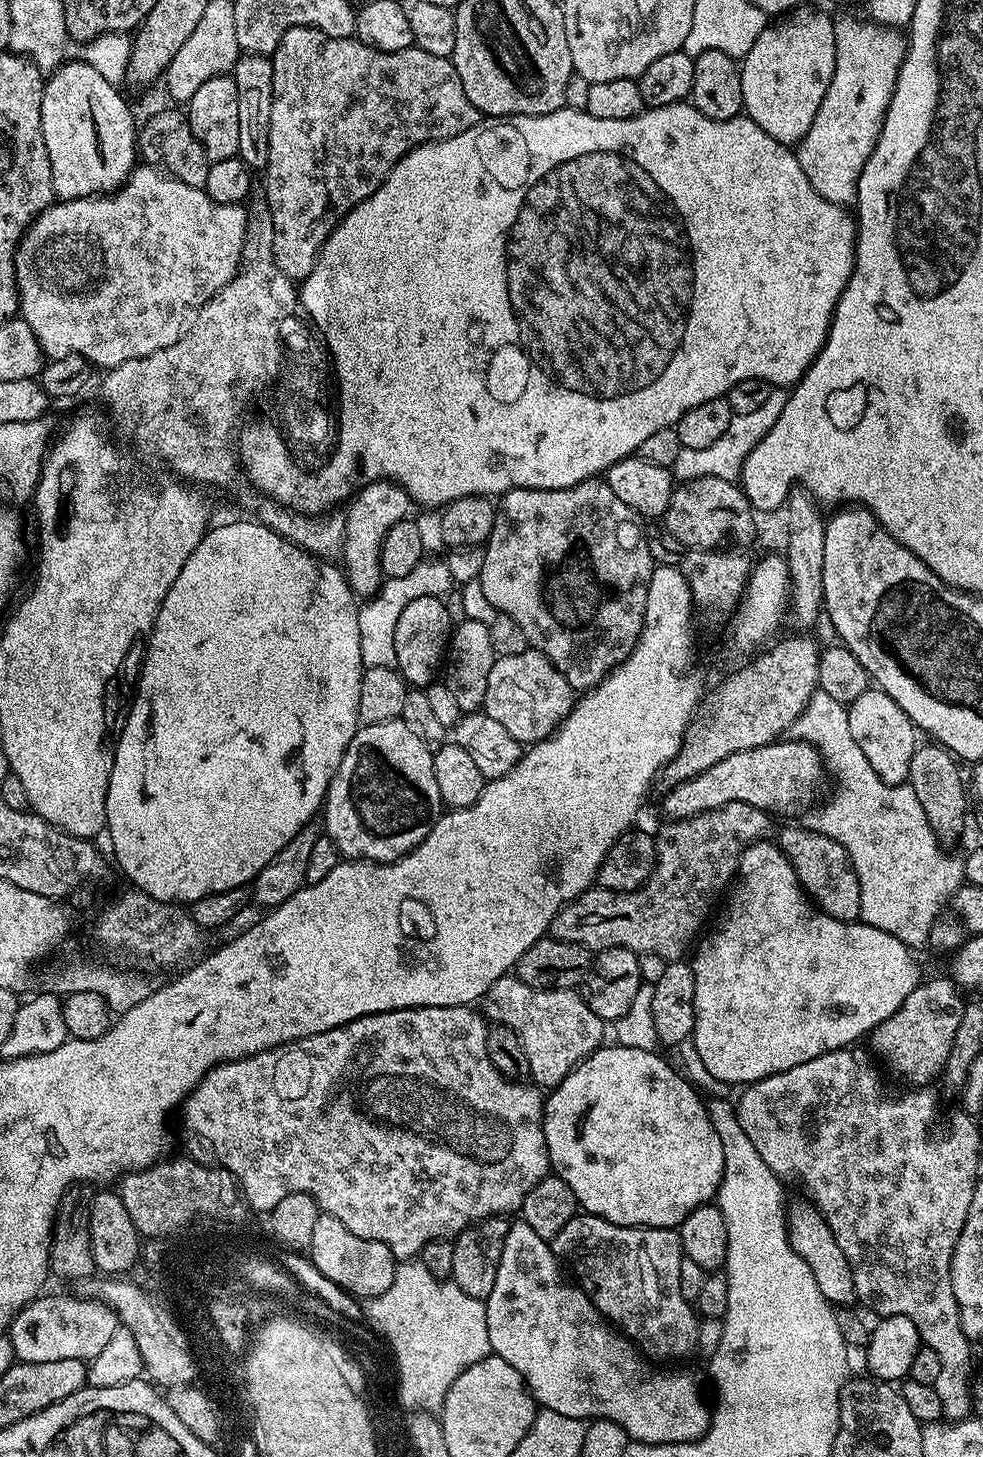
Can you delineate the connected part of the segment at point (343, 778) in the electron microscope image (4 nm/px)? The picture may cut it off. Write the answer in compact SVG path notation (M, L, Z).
M391 720L390 722L378 722L377 724L364 724L357 727L350 746L344 751L342 762L338 766L336 776L328 783L328 794L322 805L322 828L332 839L334 846L338 846L341 857L344 860L370 860L373 864L390 864L394 860L400 860L407 852L413 852L423 840L430 834L430 830L442 815L442 805L438 794L438 782L434 779L434 762L432 761L433 749L410 726L406 726L403 720Z

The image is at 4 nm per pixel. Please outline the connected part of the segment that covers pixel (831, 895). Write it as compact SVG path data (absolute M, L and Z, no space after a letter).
M806 826L788 828L778 837L780 849L794 866L794 874L798 874L798 882L808 893L808 899L820 911L825 912L830 918L838 918L849 922L860 920L860 907L862 894L858 874L848 857L848 851L834 838L826 838L826 834L811 832Z

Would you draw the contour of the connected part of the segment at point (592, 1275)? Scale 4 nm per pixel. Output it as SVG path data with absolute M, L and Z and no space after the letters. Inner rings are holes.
M578 1214L558 1230L550 1243L557 1260L572 1267L575 1283L590 1298L600 1315L627 1336L645 1357L680 1360L697 1351L700 1320L695 1307L682 1298L682 1286L678 1283L682 1259L679 1231L671 1228L627 1228L597 1216Z

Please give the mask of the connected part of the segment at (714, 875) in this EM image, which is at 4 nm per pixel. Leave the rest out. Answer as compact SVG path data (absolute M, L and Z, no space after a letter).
M730 802L726 806L702 812L688 820L664 822L660 833L657 831L654 836L656 865L648 881L633 892L615 892L599 886L587 888L581 896L564 905L564 909L557 914L550 929L551 935L557 940L580 944L589 950L629 948L637 954L657 955L667 962L681 959L685 955L683 952L688 947L691 949L694 941L701 935L700 927L703 926L704 919L711 914L716 899L720 895L721 899L733 883L741 854L750 845L769 835L768 820L769 813L758 806L750 806L746 802Z

